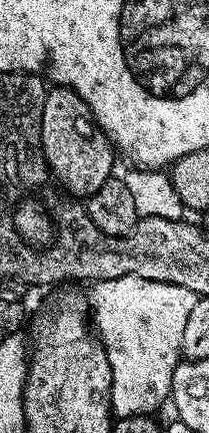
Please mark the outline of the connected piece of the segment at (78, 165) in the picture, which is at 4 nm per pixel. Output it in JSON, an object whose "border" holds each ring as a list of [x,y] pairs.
{"border":[[[56,86],[49,89],[45,96],[45,107],[42,113],[42,128],[40,129],[40,150],[44,154],[44,164],[49,175],[52,174],[60,181],[60,186],[68,194],[73,194],[73,199],[87,200],[91,194],[98,192],[108,178],[113,177],[112,154],[114,147],[108,141],[104,131],[96,125],[90,108],[75,92],[66,86]]]}

